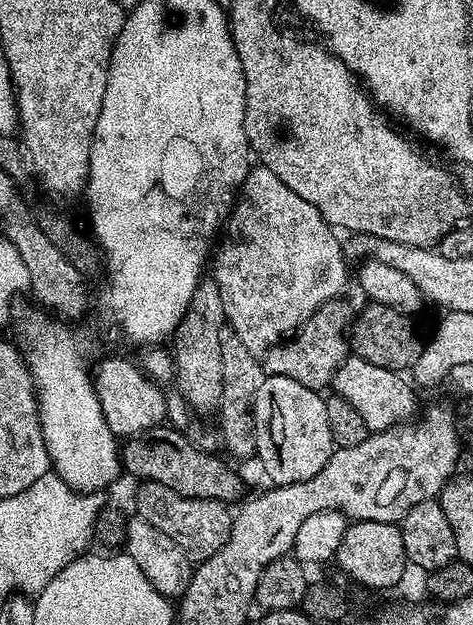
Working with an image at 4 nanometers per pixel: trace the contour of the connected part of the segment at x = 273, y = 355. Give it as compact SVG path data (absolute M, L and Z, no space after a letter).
M342 296L334 297L324 303L290 337L268 349L261 357L261 369L264 374L276 377L285 375L285 379L297 379L301 387L316 391L330 386L335 380L335 372L349 356L349 330L353 324L353 309Z

